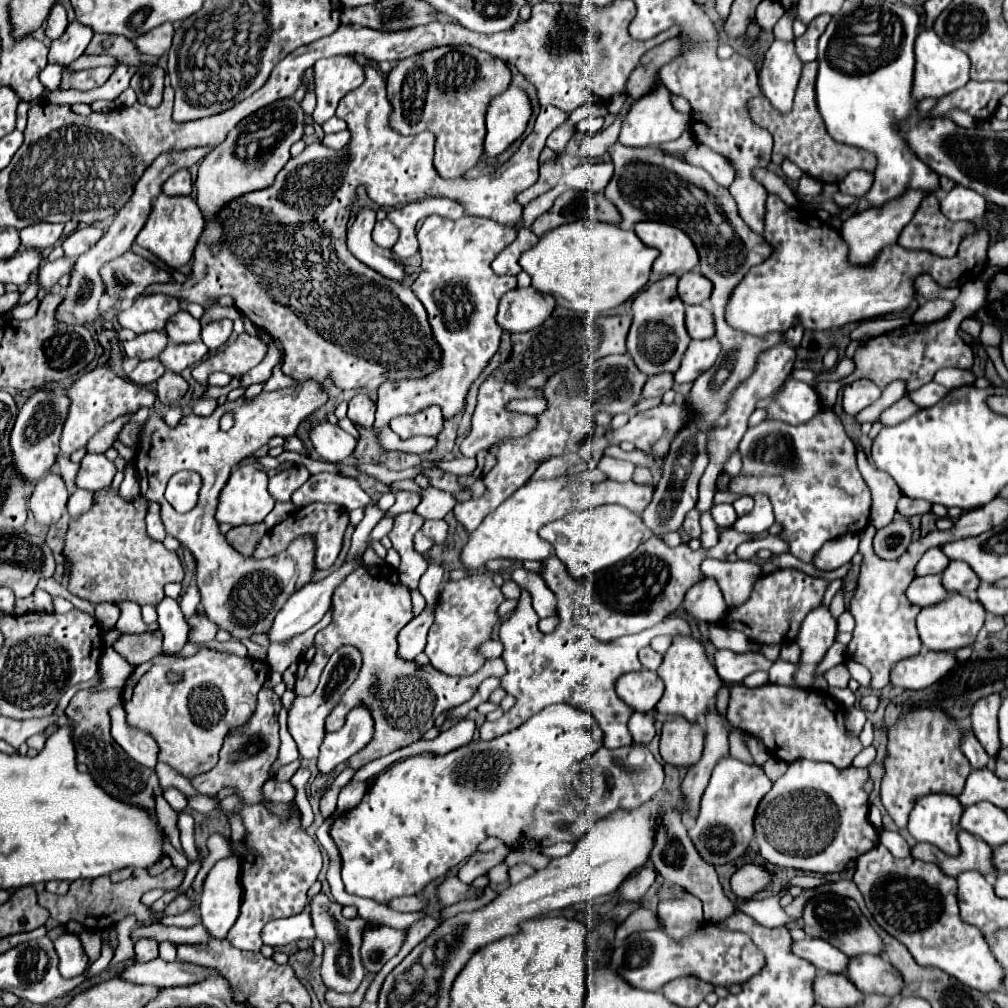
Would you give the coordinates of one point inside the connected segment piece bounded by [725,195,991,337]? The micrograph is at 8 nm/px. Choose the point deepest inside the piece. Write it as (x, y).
(807, 282)

